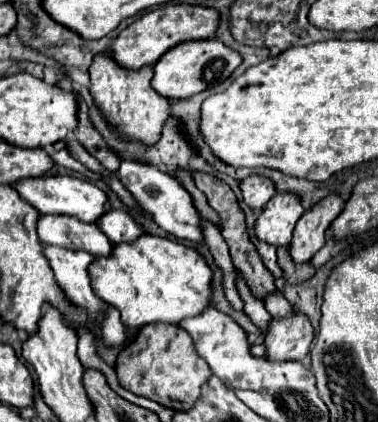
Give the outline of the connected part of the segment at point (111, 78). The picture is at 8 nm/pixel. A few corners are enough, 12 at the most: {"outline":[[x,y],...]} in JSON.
{"outline":[[95,55],[91,95],[127,139],[153,145],[169,103],[153,63],[121,67]]}

